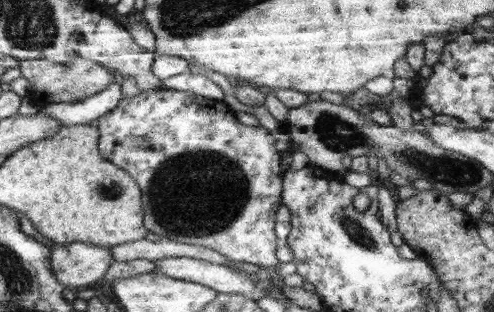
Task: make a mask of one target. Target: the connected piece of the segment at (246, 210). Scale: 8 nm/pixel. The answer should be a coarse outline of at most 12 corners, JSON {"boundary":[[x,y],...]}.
{"boundary":[[192,92],[98,119],[145,224],[276,275],[280,145]]}

